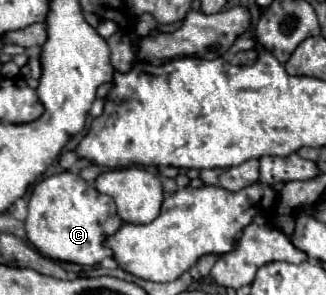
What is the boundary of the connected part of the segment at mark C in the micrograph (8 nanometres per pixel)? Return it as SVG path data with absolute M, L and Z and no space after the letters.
M71 171L45 177L35 185L29 199L29 215L25 219L27 239L41 255L77 265L95 265L101 259L111 257L113 251L105 249L103 241L121 225L123 221L115 211L113 199L93 189Z

